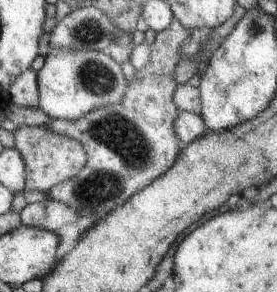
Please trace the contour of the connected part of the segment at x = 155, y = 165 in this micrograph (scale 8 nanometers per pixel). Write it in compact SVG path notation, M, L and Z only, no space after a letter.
M174 19L166 30L156 33L154 43L151 44L148 66L137 71L134 80L127 83L125 95L117 103L98 107L75 121L51 118L42 126L78 140L87 152L86 166L74 178L53 186L47 193L50 199L73 208L84 218L109 213L162 176L176 162L181 151L178 147L179 139L184 144L190 144L208 132L200 114L190 111L181 112L173 99L174 91L182 85L175 79L175 70L181 62L181 49L190 36L191 29L187 29Z

